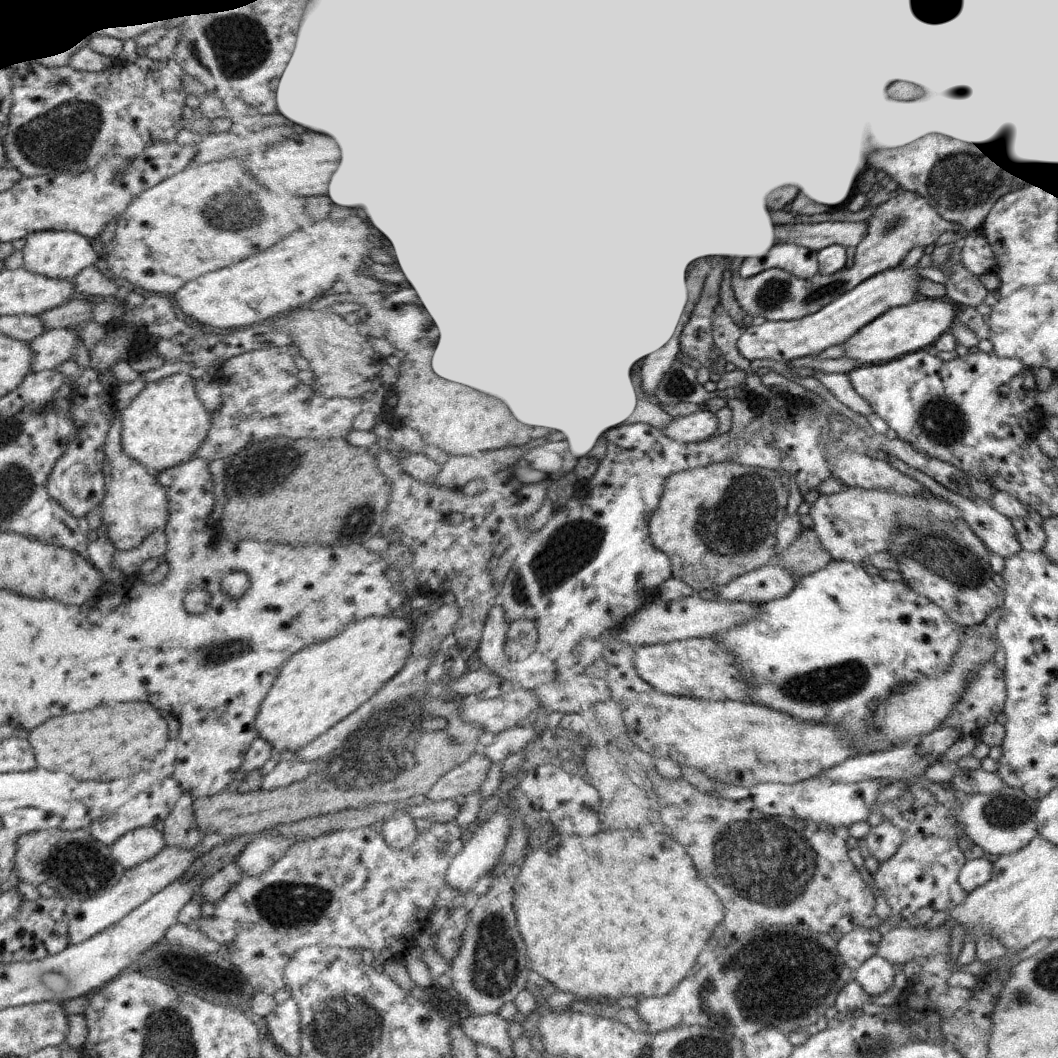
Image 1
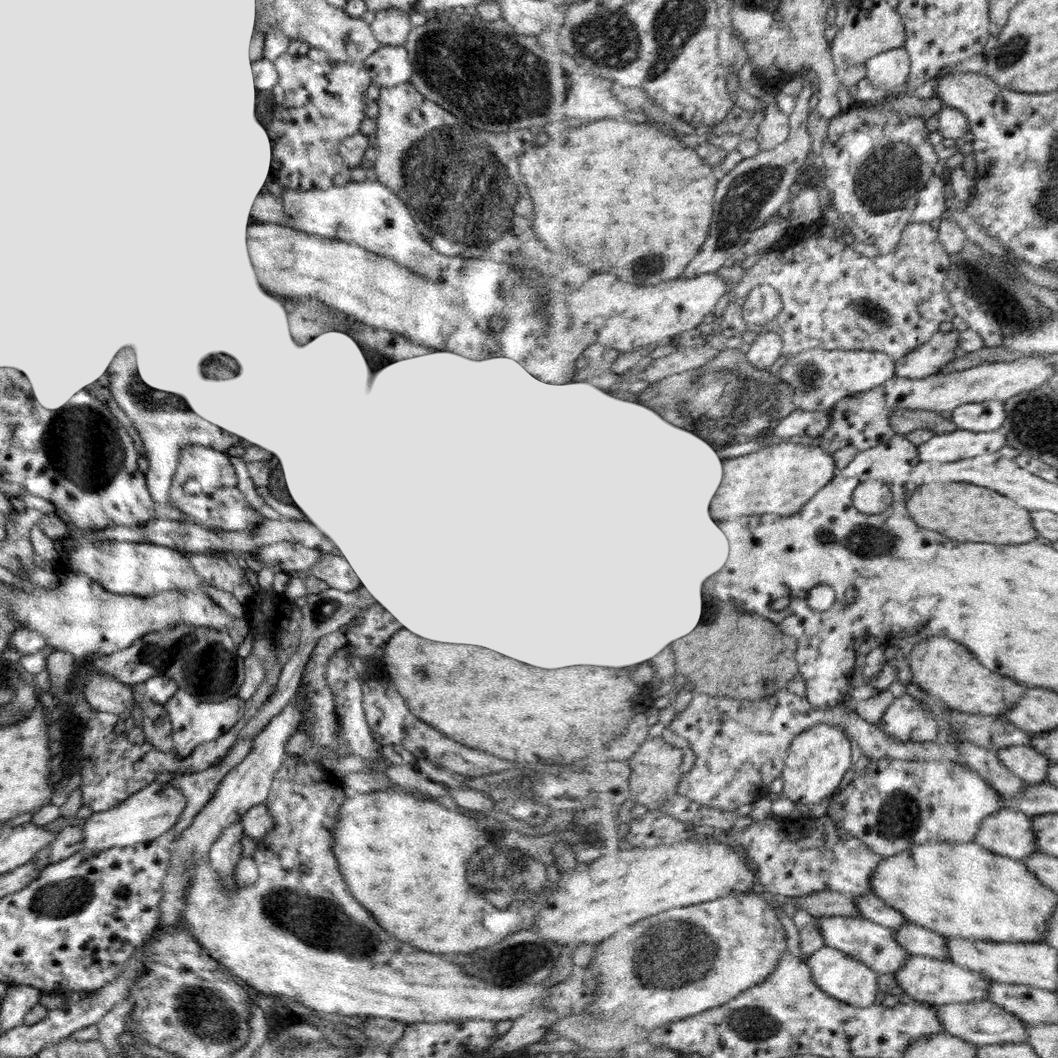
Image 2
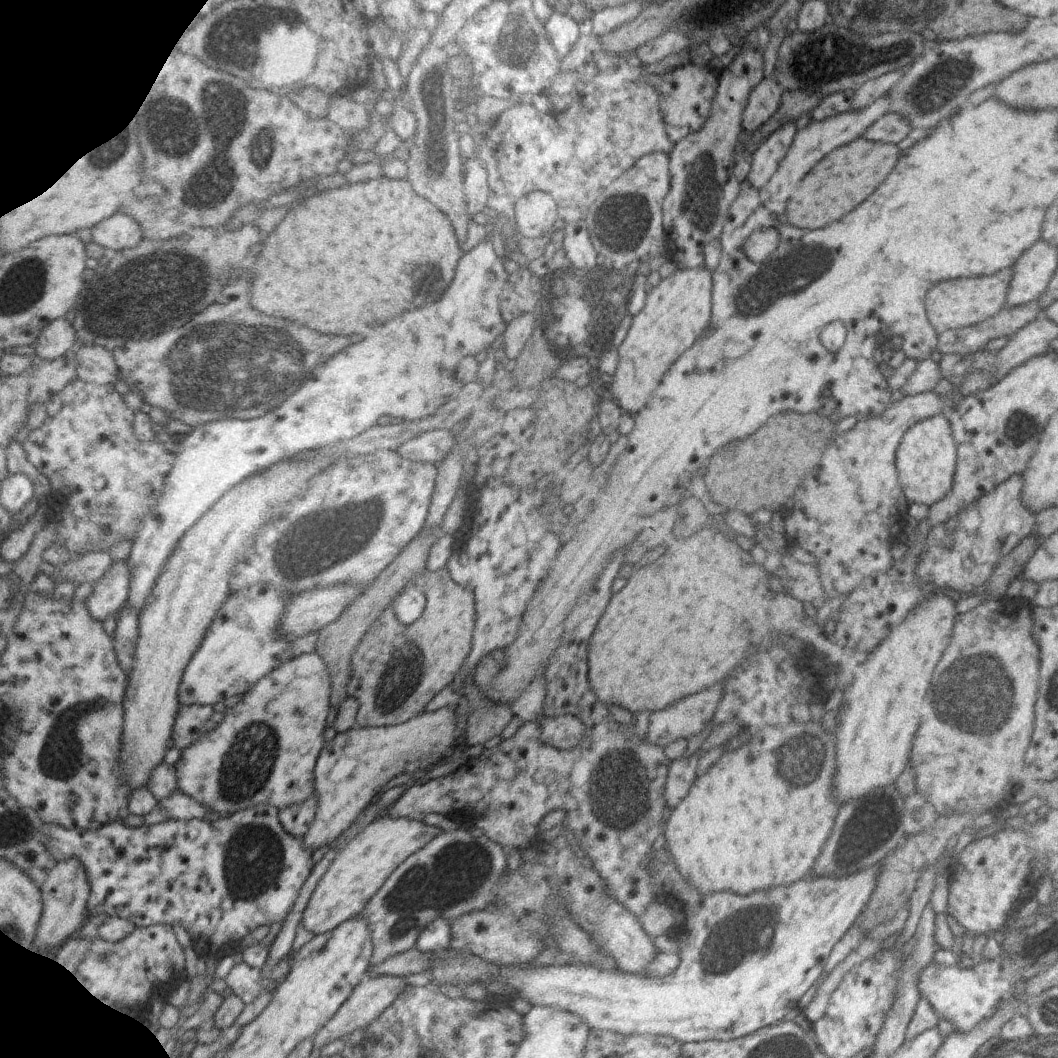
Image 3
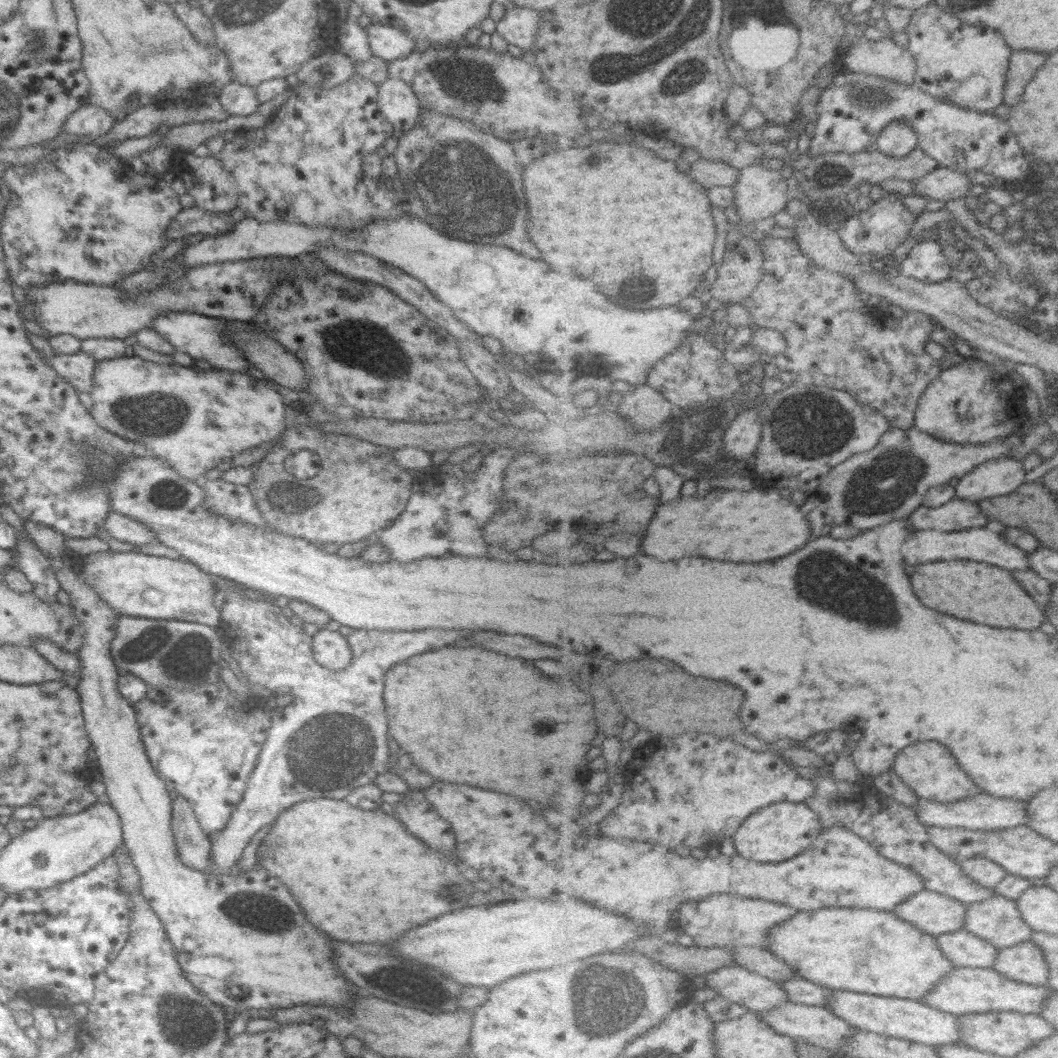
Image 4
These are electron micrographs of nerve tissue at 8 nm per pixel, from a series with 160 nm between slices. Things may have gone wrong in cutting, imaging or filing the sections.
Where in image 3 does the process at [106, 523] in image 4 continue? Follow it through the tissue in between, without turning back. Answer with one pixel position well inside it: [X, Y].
[353, 768]

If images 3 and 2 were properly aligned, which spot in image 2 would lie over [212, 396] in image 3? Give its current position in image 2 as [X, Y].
[419, 186]

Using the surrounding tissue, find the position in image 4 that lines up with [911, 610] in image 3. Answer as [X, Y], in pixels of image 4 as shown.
[648, 901]

